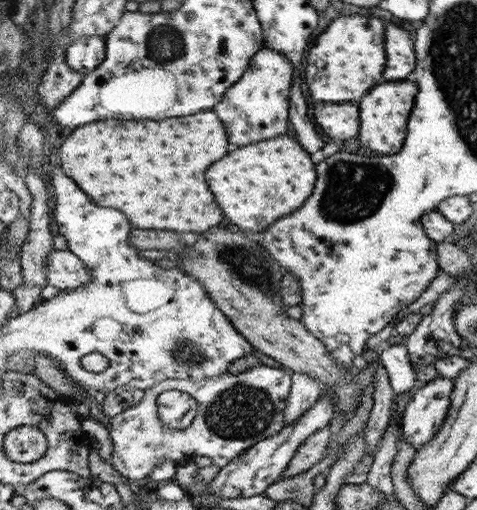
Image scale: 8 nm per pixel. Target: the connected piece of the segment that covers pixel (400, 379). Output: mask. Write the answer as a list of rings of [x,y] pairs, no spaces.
[[[404,343],[385,345],[379,355],[395,395],[408,394],[410,390],[414,393],[417,389],[416,372]]]

